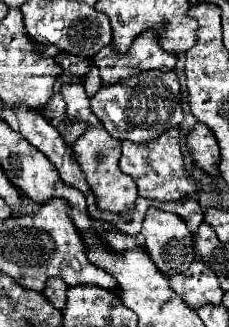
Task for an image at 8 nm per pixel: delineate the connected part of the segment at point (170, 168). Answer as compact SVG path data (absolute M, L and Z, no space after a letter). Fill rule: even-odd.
M169 128L155 140L135 144L135 142L121 142L123 154L119 158L121 172L129 174L137 182L139 196L167 202L167 200L183 200L185 196L199 192L199 182L187 172L183 156L181 156L181 130Z

